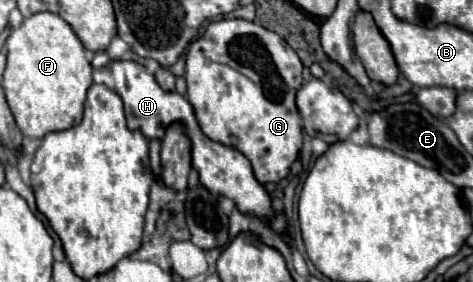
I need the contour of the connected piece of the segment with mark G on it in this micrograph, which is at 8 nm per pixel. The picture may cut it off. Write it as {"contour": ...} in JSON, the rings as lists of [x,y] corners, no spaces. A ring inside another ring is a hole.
{"contour":[[[221,19],[207,25],[205,33],[189,45],[185,81],[199,125],[207,137],[241,151],[253,167],[259,183],[279,183],[287,177],[291,163],[299,157],[303,129],[295,107],[295,93],[301,87],[301,61],[283,37],[247,19]]]}

